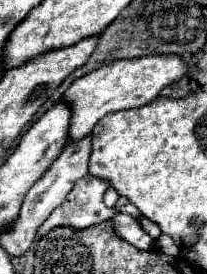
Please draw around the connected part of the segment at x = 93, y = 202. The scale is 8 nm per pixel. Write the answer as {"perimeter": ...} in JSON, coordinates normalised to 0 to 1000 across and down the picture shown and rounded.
{"perimeter":[[[406,639],[396,653],[367,661],[367,675],[348,682],[348,697],[329,704],[329,719],[309,726],[309,741],[290,755],[271,755],[242,792],[203,814],[174,880],[242,843],[251,828],[280,821],[338,821],[357,836],[406,836],[464,814],[493,814],[531,792],[560,785],[551,763],[522,763],[502,748],[502,704],[531,690],[522,661],[493,653],[454,653],[454,639]]]}

